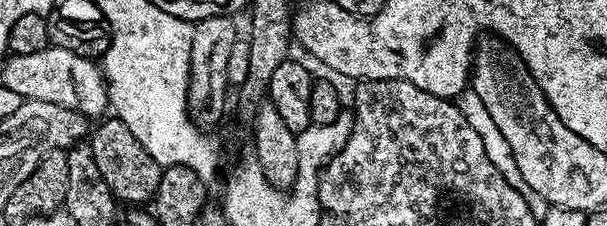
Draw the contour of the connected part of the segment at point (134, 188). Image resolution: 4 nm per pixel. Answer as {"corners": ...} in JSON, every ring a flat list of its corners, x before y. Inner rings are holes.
{"corners":[[108,116,96,125,99,126,96,129,94,126,89,144,93,151,93,163,97,163,105,183,109,183,109,191,120,202,128,201,126,204,131,207,150,202,161,183,163,169,155,162,153,155,149,155,149,151,137,143,133,131,129,131,129,127,125,127,125,123,121,123,118,117]]}

